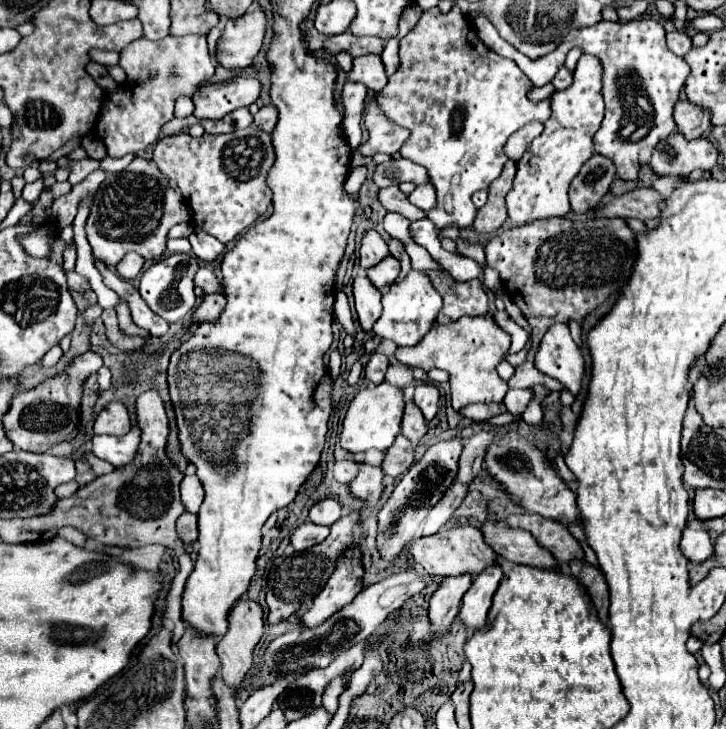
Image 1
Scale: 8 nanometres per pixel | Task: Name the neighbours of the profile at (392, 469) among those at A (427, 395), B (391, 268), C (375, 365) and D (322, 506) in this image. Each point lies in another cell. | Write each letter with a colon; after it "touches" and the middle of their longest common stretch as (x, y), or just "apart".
A: apart
B: apart
C: apart
D: apart

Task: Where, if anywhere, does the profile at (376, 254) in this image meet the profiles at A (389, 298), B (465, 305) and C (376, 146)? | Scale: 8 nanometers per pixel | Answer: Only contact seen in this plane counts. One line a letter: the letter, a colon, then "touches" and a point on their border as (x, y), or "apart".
A: apart
B: apart
C: apart

